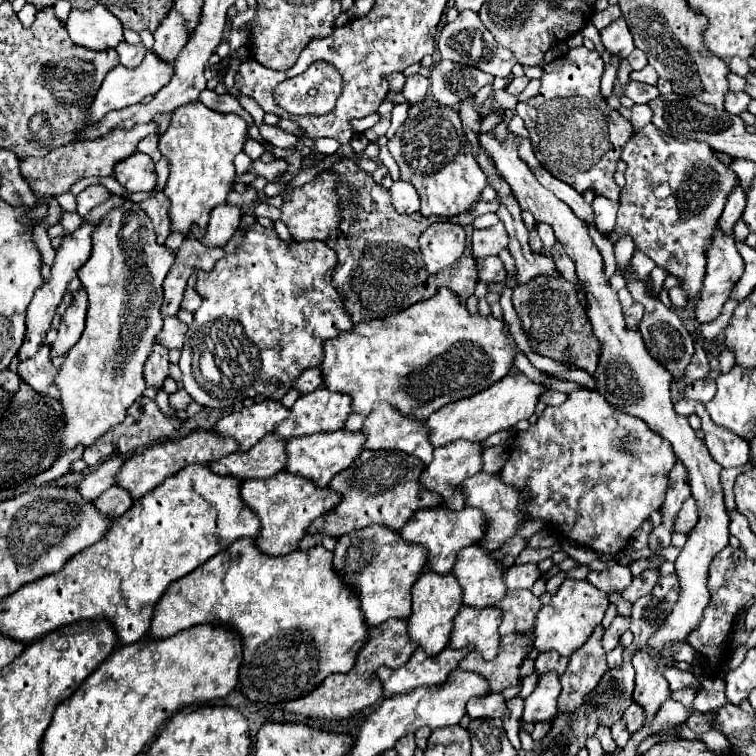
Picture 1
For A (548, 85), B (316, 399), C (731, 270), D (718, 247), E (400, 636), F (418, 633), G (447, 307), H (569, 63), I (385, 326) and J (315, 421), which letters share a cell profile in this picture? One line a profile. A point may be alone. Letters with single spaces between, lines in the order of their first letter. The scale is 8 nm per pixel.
A H
B J
C D
E
F
G I

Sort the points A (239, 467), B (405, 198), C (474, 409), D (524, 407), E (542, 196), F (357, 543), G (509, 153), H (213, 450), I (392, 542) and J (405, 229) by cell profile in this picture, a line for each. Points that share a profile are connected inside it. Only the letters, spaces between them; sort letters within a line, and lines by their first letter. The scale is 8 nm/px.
A
B
C D
E G
F I
H
J

